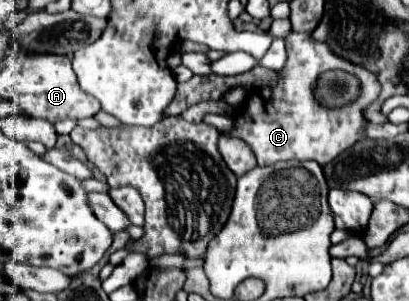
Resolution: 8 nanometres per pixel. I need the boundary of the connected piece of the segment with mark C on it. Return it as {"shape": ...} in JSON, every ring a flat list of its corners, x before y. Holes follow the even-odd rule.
{"shape":[[291,33,287,37,287,65,281,69,281,81,271,89,271,97,265,101,263,107,247,109,247,117,237,117,237,125,229,135,237,135,239,139,247,141,257,157,259,165,273,165,275,161,287,159,313,159,319,165,327,165,339,153,349,149,355,141,363,139,365,117,363,109,379,95,379,83,375,75,367,73,367,69,359,65,351,65,341,57,335,57,327,45,311,41,309,33],[331,69,341,69,355,75,361,83,361,95,343,105,343,107,327,107,315,97,315,87,319,75]]}

